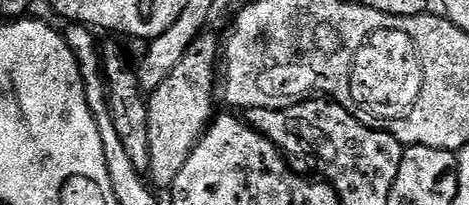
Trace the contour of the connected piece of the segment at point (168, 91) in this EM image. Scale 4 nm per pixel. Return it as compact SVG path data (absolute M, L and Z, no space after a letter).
M203 33L190 46L188 53L184 53L180 65L172 69L168 81L164 81L160 89L149 92L146 105L150 150L148 179L155 188L169 189L174 184L180 169L184 169L192 149L196 149L202 134L215 118L214 95L216 99L216 72L219 67L220 39Z

